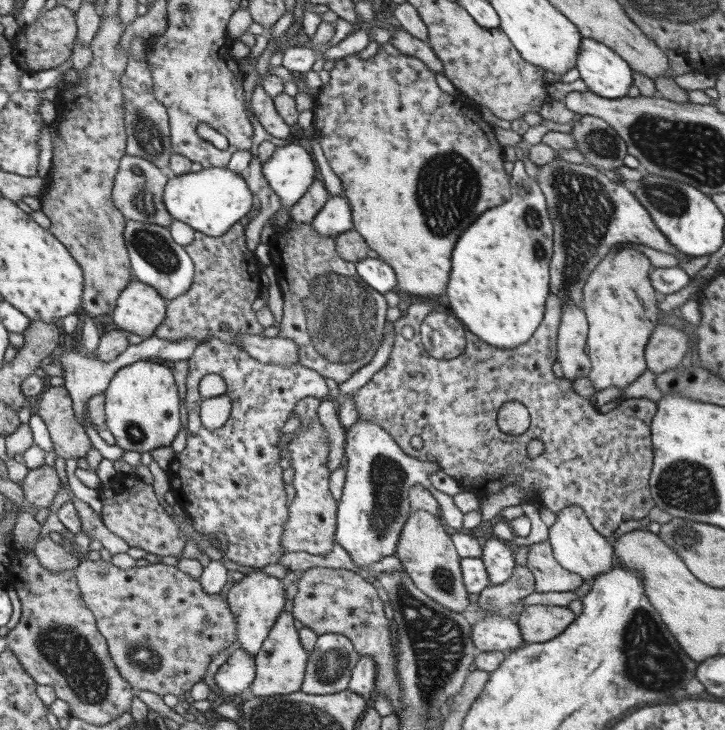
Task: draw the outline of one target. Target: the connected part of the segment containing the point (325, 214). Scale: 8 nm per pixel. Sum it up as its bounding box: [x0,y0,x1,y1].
[311,196,353,237]

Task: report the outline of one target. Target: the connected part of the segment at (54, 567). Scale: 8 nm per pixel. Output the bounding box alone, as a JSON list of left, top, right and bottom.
[33,534,81,572]

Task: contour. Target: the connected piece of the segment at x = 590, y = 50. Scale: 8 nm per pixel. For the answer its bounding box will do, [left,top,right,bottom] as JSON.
[575,38,633,98]

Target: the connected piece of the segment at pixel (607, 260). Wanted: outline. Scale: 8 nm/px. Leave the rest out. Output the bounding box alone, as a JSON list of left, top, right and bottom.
[582,244,661,391]

